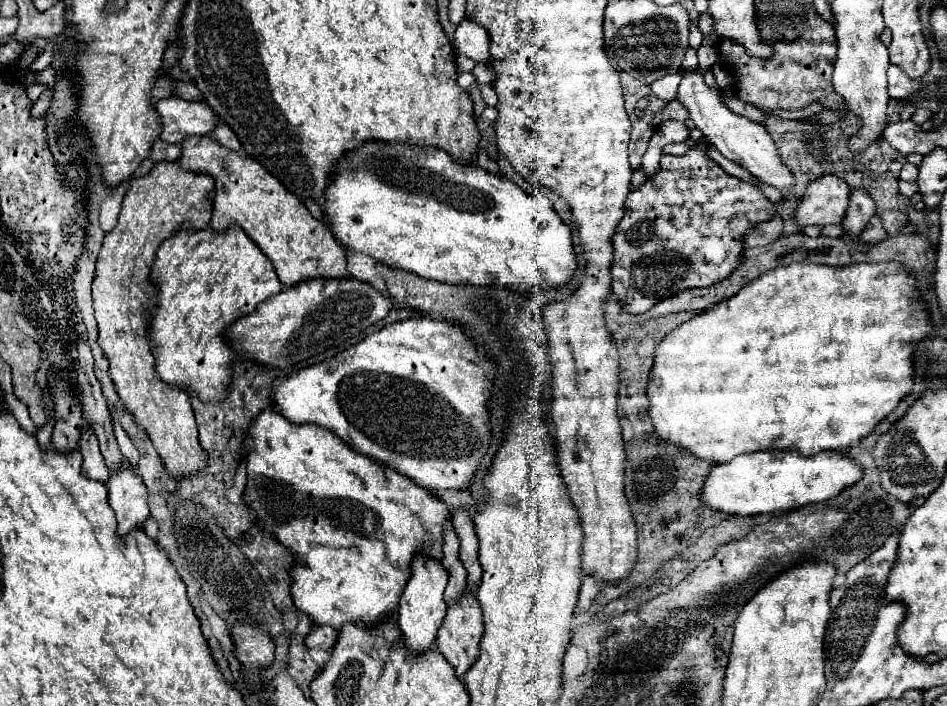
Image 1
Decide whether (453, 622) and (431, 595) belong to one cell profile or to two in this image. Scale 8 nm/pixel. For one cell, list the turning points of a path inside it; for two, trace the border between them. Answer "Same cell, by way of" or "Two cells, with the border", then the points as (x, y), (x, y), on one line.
Two cells, with the border (434, 647), (438, 629), (440, 628), (440, 625), (442, 624), (444, 617), (446, 616), (447, 604)

